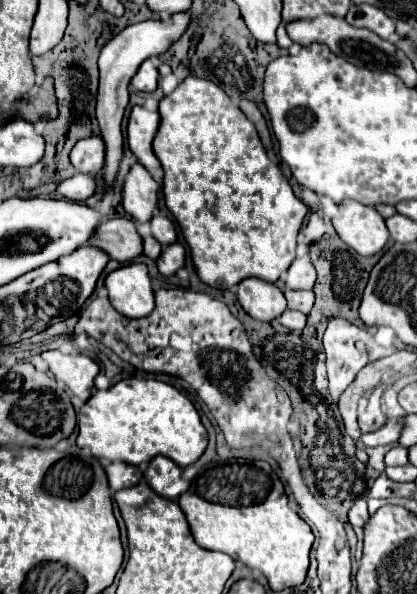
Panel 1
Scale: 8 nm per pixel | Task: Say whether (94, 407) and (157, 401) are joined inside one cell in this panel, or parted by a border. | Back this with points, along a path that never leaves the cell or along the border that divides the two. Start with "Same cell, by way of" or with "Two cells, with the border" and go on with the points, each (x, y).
Same cell, by way of (106, 408), (116, 420), (151, 413)

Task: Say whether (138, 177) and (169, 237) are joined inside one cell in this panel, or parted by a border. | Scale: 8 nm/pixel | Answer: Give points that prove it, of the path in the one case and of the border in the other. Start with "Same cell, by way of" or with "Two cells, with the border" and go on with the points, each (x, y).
Two cells, with the border (150, 223), (152, 217), (154, 216), (154, 213), (158, 212)

